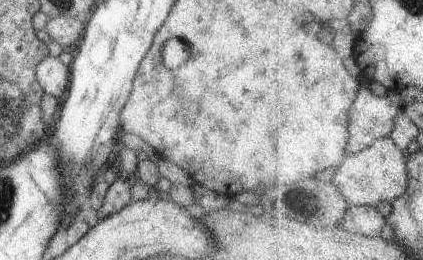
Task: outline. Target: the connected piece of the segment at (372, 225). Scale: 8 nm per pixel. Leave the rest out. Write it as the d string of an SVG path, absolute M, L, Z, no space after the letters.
M350 207L342 227L348 229L350 233L360 233L360 235L380 235L380 231L387 225L387 218L376 209L376 207Z

